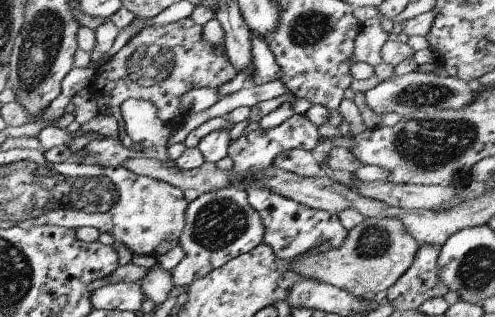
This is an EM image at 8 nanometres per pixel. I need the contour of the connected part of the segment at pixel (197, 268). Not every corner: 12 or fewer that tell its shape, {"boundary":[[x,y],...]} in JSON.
{"boundary":[[225,186],[185,208],[169,271],[199,280],[263,241],[245,192]]}

